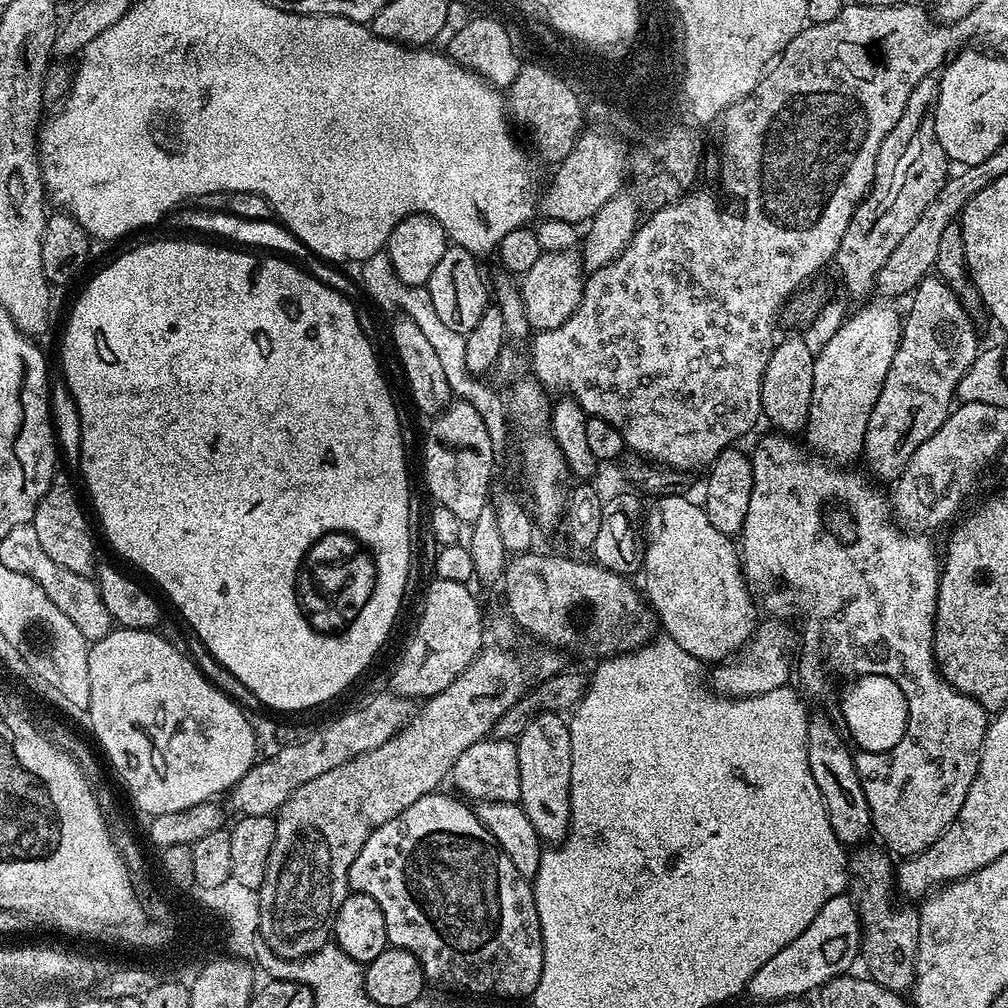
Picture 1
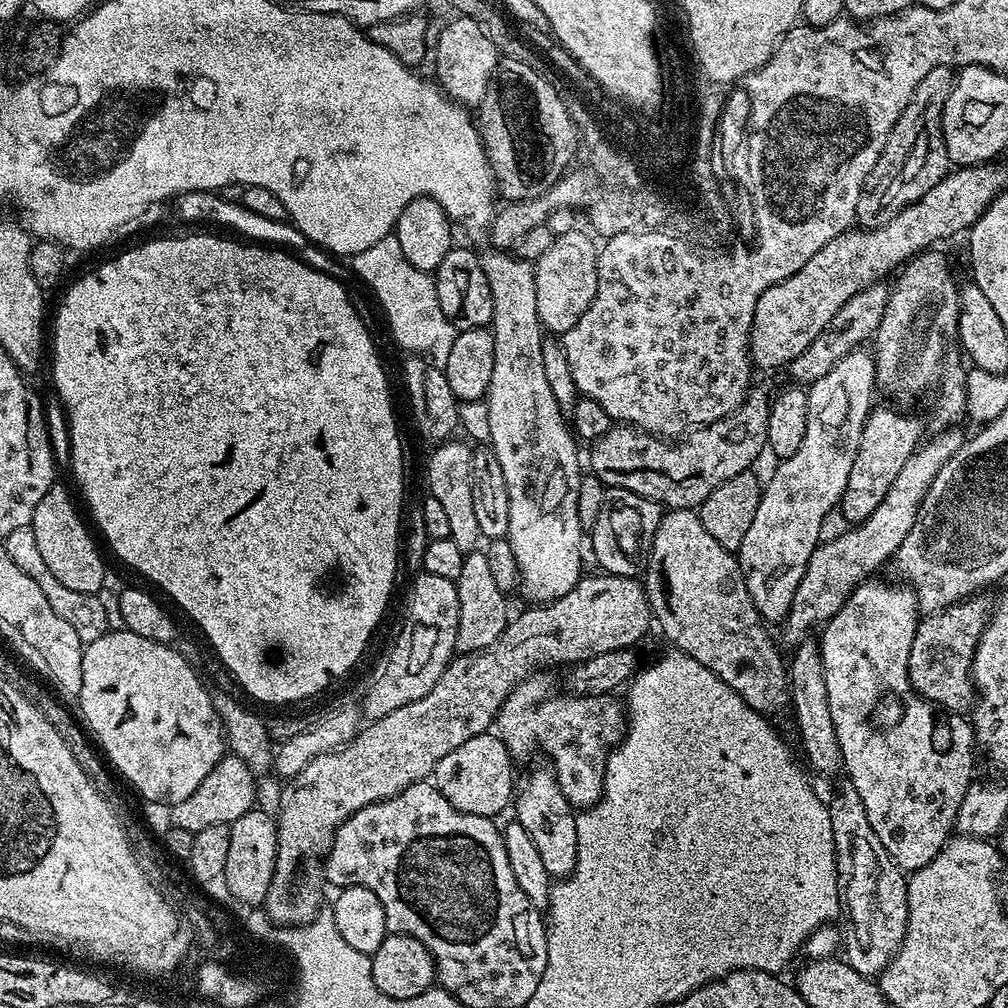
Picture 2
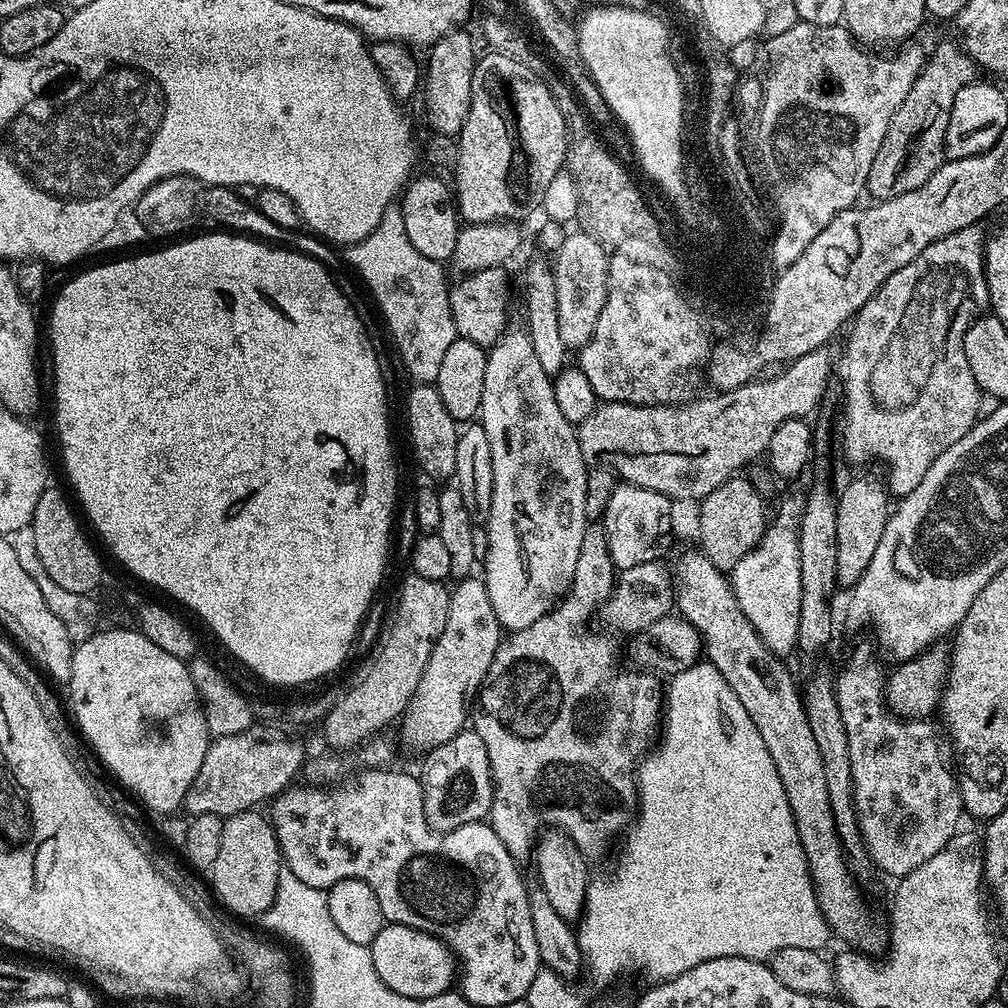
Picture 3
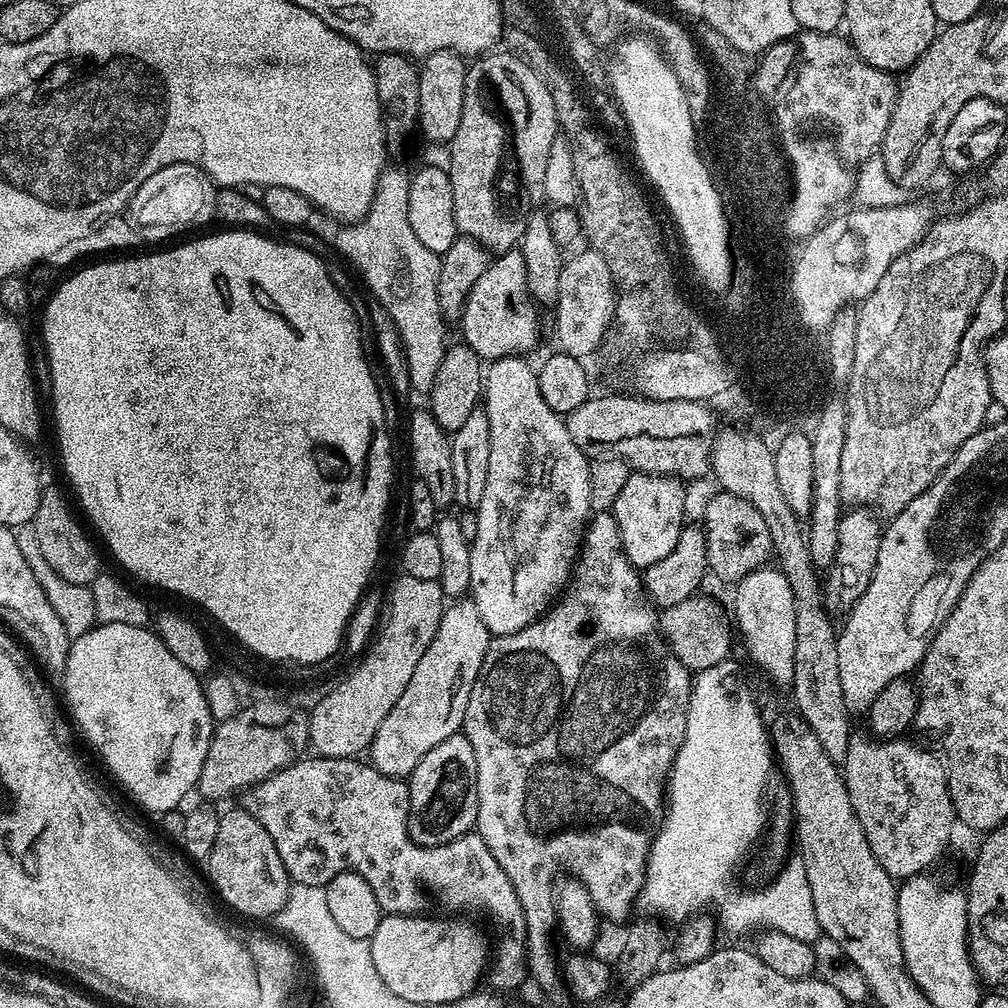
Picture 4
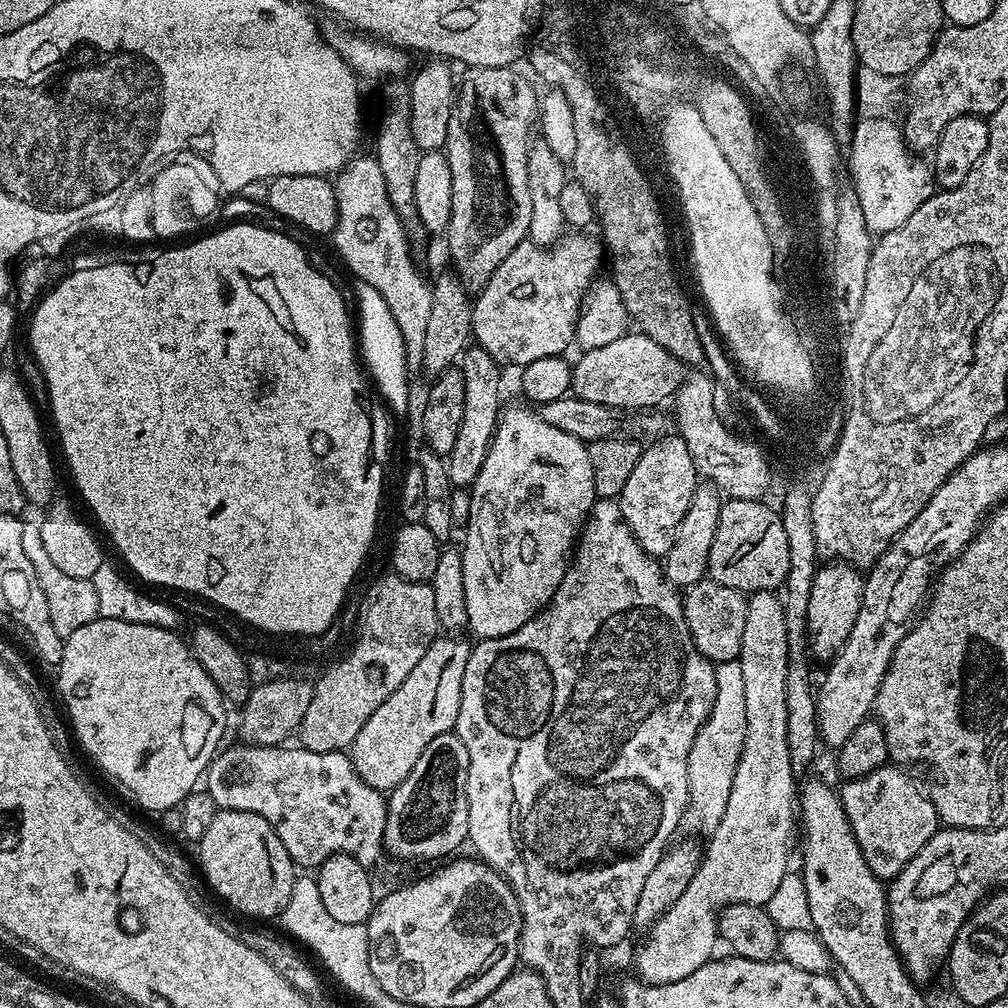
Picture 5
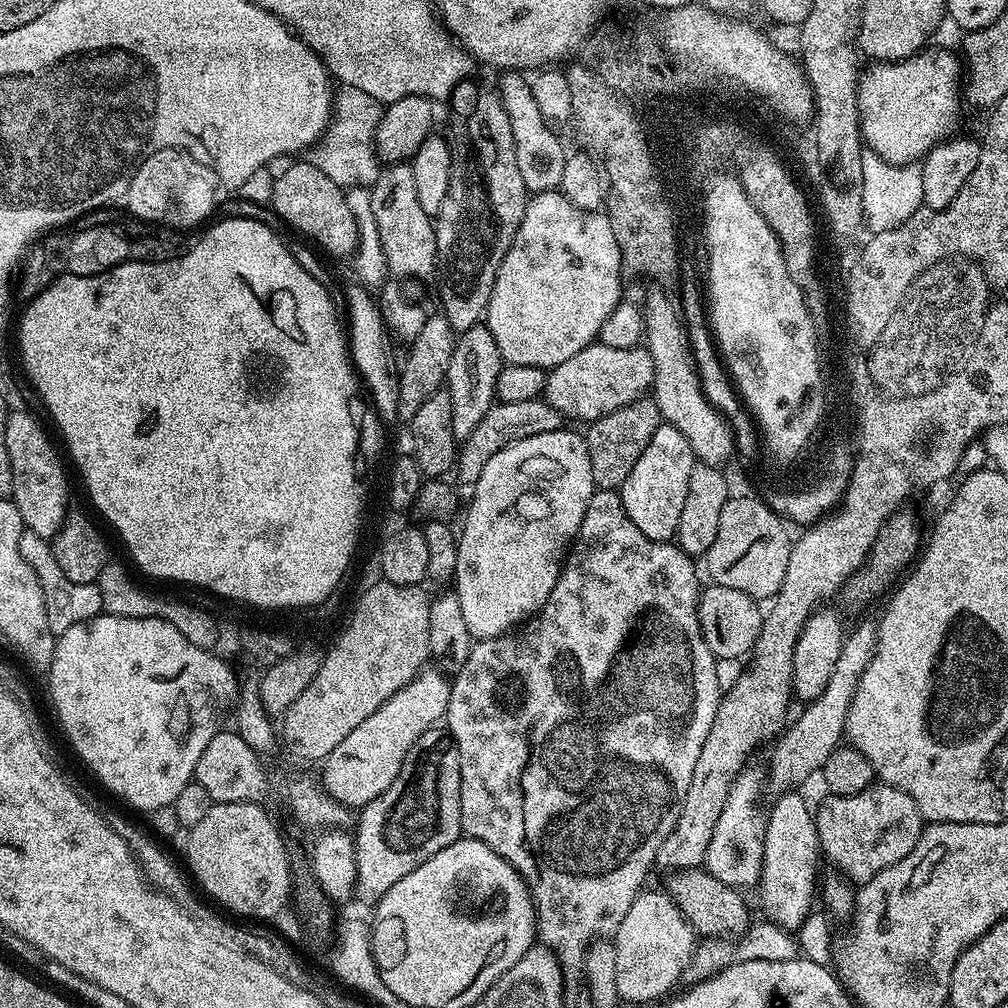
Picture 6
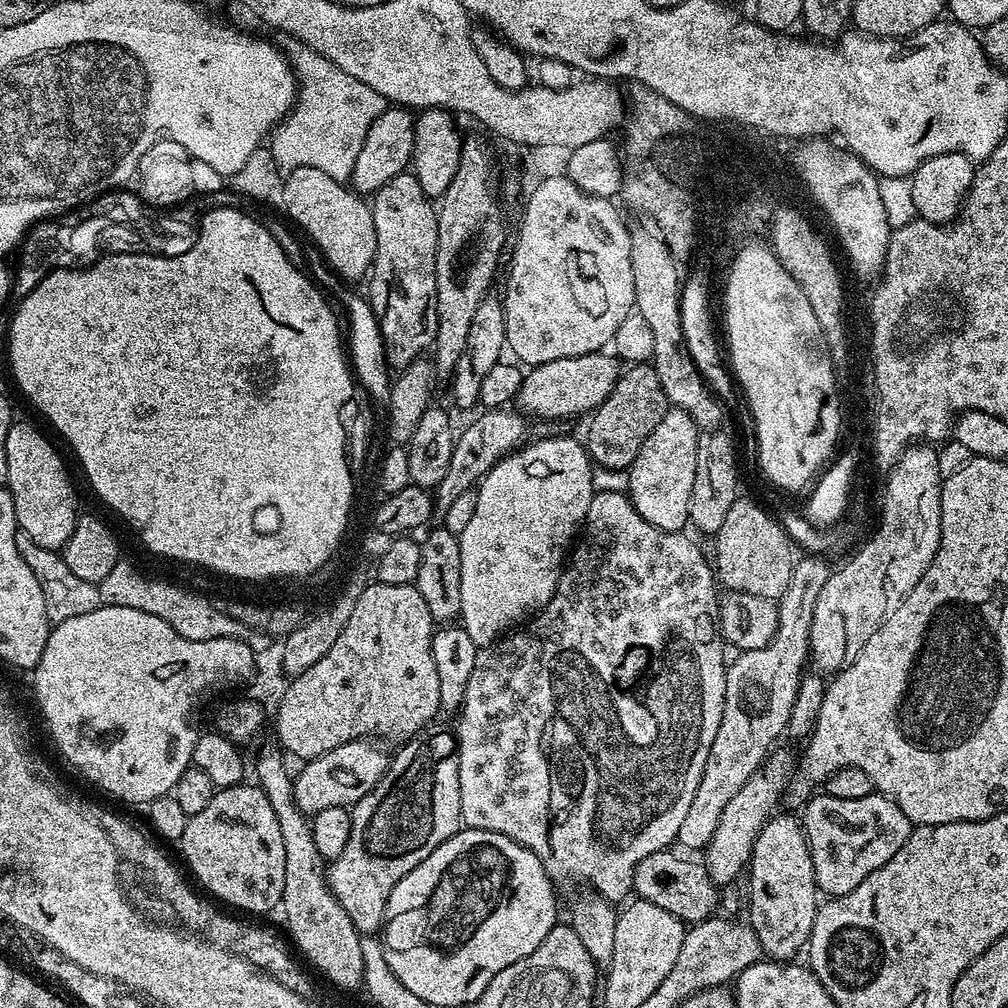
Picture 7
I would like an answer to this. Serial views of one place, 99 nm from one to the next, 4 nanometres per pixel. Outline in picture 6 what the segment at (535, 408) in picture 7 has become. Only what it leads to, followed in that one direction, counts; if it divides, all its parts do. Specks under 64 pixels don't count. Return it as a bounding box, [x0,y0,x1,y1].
[542,342,656,422]

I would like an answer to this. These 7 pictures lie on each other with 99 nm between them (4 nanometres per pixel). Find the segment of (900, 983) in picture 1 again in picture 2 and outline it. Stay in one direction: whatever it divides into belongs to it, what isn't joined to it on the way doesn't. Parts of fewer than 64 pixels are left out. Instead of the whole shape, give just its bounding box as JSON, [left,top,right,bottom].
[827,780,908,978]

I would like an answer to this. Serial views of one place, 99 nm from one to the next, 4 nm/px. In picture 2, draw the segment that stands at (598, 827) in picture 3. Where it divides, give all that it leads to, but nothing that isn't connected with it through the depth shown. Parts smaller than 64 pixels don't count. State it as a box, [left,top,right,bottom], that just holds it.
[494,670,626,810]

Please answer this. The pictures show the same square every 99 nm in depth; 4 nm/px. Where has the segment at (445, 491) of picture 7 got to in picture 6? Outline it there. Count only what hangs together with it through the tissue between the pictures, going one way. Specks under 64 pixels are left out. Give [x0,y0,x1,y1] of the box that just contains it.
[454,398,566,486]

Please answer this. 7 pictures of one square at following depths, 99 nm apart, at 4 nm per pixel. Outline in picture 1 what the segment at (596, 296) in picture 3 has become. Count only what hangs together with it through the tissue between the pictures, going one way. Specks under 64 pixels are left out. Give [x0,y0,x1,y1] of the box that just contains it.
[520,250,584,331]

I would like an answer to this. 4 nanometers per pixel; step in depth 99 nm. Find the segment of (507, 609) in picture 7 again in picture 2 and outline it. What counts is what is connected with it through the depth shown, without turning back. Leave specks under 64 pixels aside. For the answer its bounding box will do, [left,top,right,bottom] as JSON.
[482,250,582,602]

